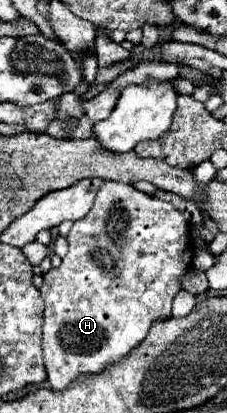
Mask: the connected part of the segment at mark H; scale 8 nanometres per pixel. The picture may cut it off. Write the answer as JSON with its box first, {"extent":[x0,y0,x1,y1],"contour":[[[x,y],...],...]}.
{"extent":[40,182,194,392],"contour":[[[104,182],[100,186],[92,210],[82,220],[76,220],[72,224],[72,228],[70,228],[70,232],[68,232],[66,238],[68,238],[68,244],[70,244],[68,254],[62,258],[62,264],[56,270],[48,270],[42,276],[44,278],[44,284],[40,286],[42,300],[46,302],[46,312],[44,312],[44,340],[42,340],[44,364],[46,364],[50,388],[54,392],[66,390],[70,386],[70,382],[78,380],[80,376],[102,374],[104,370],[120,364],[148,336],[148,330],[150,330],[150,326],[154,322],[168,318],[170,316],[170,308],[172,308],[172,300],[182,290],[182,278],[192,268],[192,254],[194,254],[194,246],[192,246],[192,240],[190,240],[190,234],[188,234],[188,222],[182,218],[182,212],[178,212],[172,204],[168,204],[164,200],[158,200],[154,196],[148,196],[148,194],[136,190],[134,186],[120,184],[120,182]]]}

